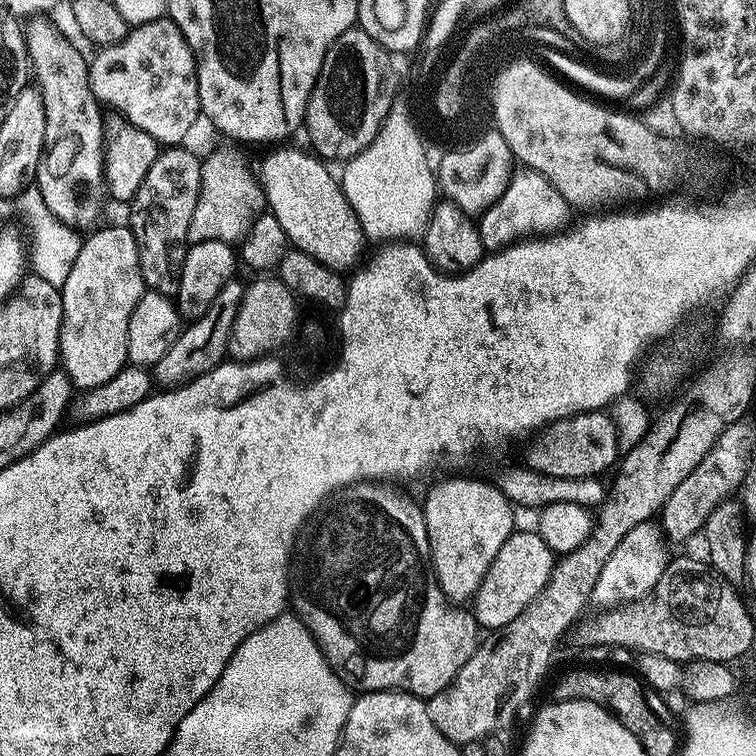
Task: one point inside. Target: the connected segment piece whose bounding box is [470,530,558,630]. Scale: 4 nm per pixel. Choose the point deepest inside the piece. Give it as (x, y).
(520, 571)

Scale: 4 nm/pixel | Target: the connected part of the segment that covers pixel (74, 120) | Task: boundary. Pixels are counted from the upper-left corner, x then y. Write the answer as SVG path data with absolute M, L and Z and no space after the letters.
M33 19L29 23L33 24L24 28L30 72L40 89L46 110L46 138L36 167L34 185L41 192L45 205L54 218L60 219L66 226L75 230L83 230L82 228L92 230L101 223L100 215L104 212L104 200L106 201L104 180L104 121L106 118L104 114L100 114L102 105L88 85L89 61L86 56L84 60L83 54L54 25L47 24L44 20L47 19Z

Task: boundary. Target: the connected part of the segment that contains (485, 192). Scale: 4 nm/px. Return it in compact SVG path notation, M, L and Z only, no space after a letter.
M490 135L472 151L463 151L459 154L447 155L443 159L440 169L436 173L438 188L444 192L449 201L457 204L464 212L479 214L485 212L498 200L506 190L514 171L514 157L510 146L506 146L506 138Z

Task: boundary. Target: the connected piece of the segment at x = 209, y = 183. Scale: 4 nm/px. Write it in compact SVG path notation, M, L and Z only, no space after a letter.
M220 148L208 157L205 155L202 160L202 190L198 194L198 206L194 206L194 218L190 218L189 245L211 240L227 244L239 241L265 204L257 173L248 169L242 153Z

